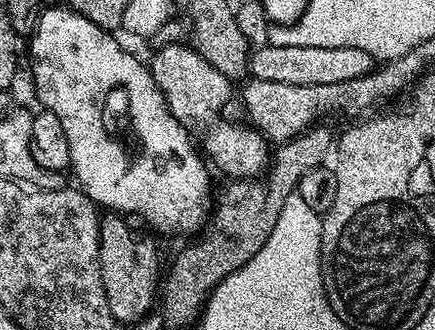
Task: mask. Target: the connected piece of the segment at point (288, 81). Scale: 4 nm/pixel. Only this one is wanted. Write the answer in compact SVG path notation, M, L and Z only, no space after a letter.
M272 45L254 47L248 56L248 71L260 81L276 81L280 85L336 85L340 81L352 81L361 75L369 75L372 70L372 57L364 49L320 49L312 45Z

